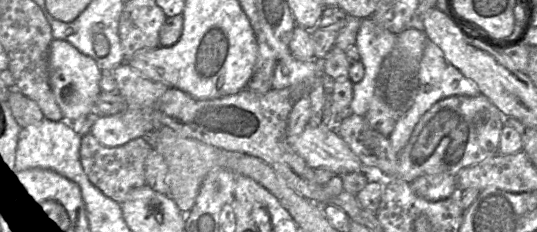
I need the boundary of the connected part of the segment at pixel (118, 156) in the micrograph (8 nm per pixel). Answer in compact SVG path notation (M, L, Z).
M89 133L81 135L81 165L90 182L105 196L121 204L131 190L146 185L144 164L152 149L145 138L139 137L120 146L106 147Z

